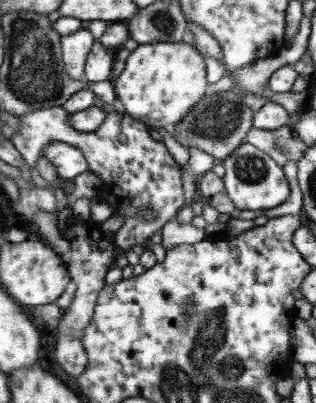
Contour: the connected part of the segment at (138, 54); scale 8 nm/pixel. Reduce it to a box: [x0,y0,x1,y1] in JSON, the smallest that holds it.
[112,43,208,129]

